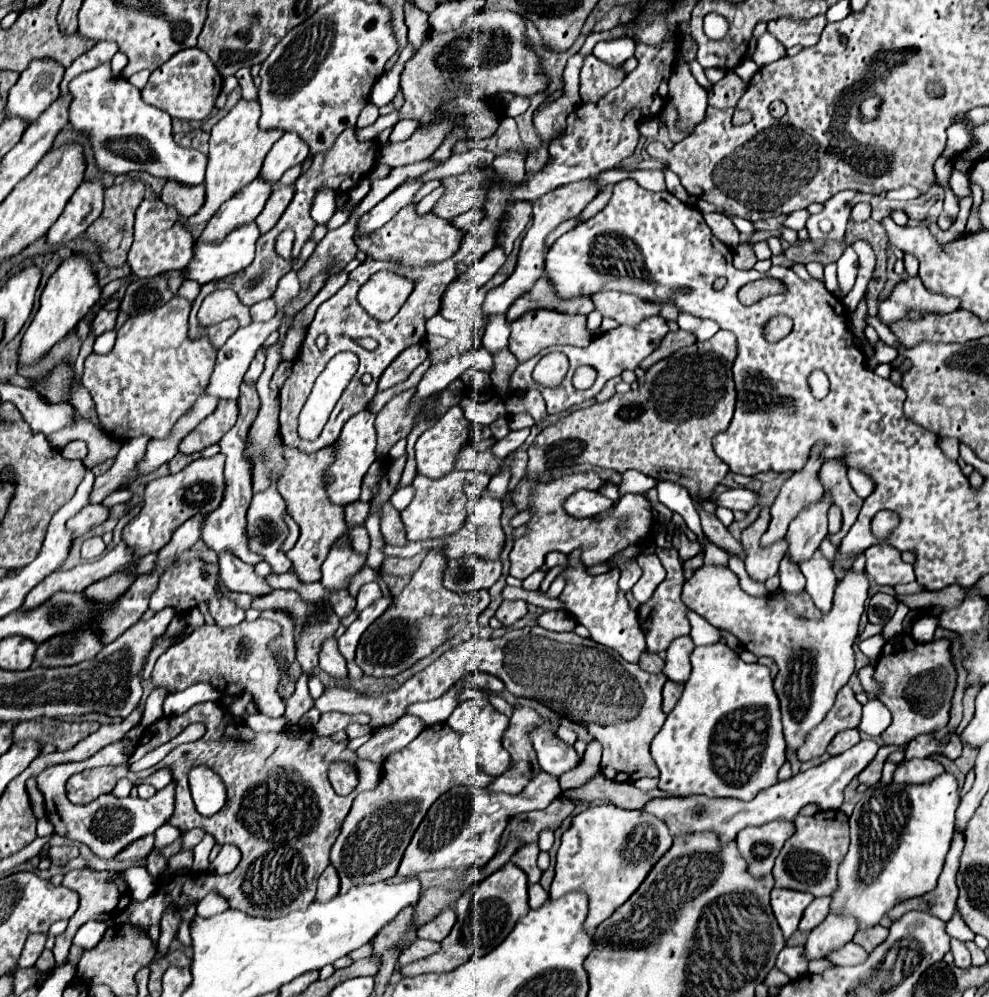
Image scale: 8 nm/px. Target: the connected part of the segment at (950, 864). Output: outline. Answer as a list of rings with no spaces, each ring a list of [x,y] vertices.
[[[958,832],[954,833],[951,850],[949,850],[949,856],[945,860],[945,868],[939,876],[939,882],[935,886],[935,890],[923,894],[921,898],[911,898],[909,902],[905,904],[899,904],[899,908],[895,908],[889,918],[897,920],[899,916],[903,916],[905,912],[909,910],[925,910],[937,918],[941,918],[943,922],[949,920],[949,916],[953,914],[953,908],[955,908],[955,900],[957,900],[957,884],[955,882],[955,876],[957,870],[959,870],[959,858],[961,858],[961,852],[965,848],[965,834]]]

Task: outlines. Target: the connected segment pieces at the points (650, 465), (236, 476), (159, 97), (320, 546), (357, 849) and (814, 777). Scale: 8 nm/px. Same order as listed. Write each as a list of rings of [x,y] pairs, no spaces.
[[[719,330],[713,338],[709,338],[705,342],[697,342],[693,346],[685,346],[685,348],[677,350],[673,356],[669,356],[669,358],[661,360],[659,364],[655,364],[653,368],[649,368],[647,374],[643,378],[639,378],[637,392],[615,394],[611,400],[607,400],[603,404],[593,404],[591,408],[575,410],[569,416],[561,418],[559,422],[543,428],[541,434],[535,438],[535,442],[529,448],[529,462],[527,462],[527,472],[525,472],[523,480],[537,478],[539,474],[551,470],[553,466],[565,466],[565,464],[573,466],[573,464],[593,462],[593,466],[613,468],[617,472],[633,468],[655,480],[669,480],[669,482],[681,484],[693,496],[695,508],[701,516],[703,532],[709,536],[709,540],[715,542],[719,548],[739,554],[743,558],[743,548],[731,536],[727,526],[715,514],[703,510],[707,496],[729,474],[729,466],[719,456],[715,456],[711,440],[715,434],[725,432],[733,418],[735,386],[733,386],[731,366],[733,366],[733,356],[737,354],[735,348],[737,348],[737,342],[735,342],[733,332]]]
[[[259,348],[247,374],[245,374],[245,380],[241,382],[241,394],[237,398],[237,406],[239,406],[239,418],[235,422],[235,426],[219,440],[219,448],[221,452],[227,456],[227,462],[225,462],[225,494],[223,494],[223,502],[221,506],[211,512],[203,524],[203,542],[215,550],[215,552],[221,552],[221,550],[231,550],[235,556],[239,556],[243,562],[247,564],[255,564],[261,560],[261,556],[249,552],[247,544],[245,544],[245,512],[249,508],[249,500],[253,496],[251,492],[251,476],[249,476],[249,462],[243,458],[243,450],[247,446],[247,430],[249,430],[249,424],[253,422],[253,416],[257,416],[257,408],[259,408],[259,396],[257,396],[257,390],[255,390],[255,384],[257,384],[257,378],[261,376],[263,372],[263,364],[265,364],[265,350]]]
[[[197,46],[193,48],[185,48],[179,50],[177,54],[173,54],[161,68],[157,68],[147,86],[141,90],[141,96],[147,104],[169,112],[173,118],[179,120],[205,120],[209,116],[209,112],[215,106],[215,100],[221,92],[221,74],[217,72],[217,68],[213,66],[213,62],[209,60],[209,56],[199,50]]]
[[[285,446],[285,458],[289,460],[285,472],[281,474],[281,480],[277,484],[277,490],[287,502],[289,516],[299,524],[301,536],[293,550],[289,550],[289,558],[293,562],[293,570],[297,572],[301,582],[317,582],[321,578],[321,564],[327,557],[331,546],[347,530],[343,520],[343,508],[337,508],[335,504],[329,504],[329,498],[325,498],[325,480],[321,480],[321,472],[325,472],[325,464],[329,464],[329,446],[313,452],[303,454],[293,448]]]
[[[445,722],[425,728],[413,744],[385,760],[379,786],[355,798],[341,834],[331,848],[331,864],[341,878],[339,894],[359,884],[375,884],[395,876],[403,852],[431,804],[453,786],[473,786],[473,782],[481,782],[481,766],[457,758],[457,742],[459,734]]]
[[[861,740],[847,752],[833,756],[815,768],[799,772],[791,780],[781,780],[767,790],[761,790],[749,802],[737,800],[737,798],[707,798],[703,794],[651,798],[643,806],[643,812],[649,812],[655,818],[663,820],[675,838],[713,830],[713,834],[717,834],[717,840],[725,846],[731,840],[735,840],[735,836],[747,826],[763,826],[771,820],[793,820],[799,814],[799,810],[811,802],[815,802],[821,810],[839,810],[839,806],[843,804],[845,786],[875,758],[877,750],[879,750],[879,744],[875,740]]]

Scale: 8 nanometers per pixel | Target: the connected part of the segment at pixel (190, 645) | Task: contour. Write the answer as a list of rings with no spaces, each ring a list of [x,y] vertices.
[[[257,618],[255,622],[243,620],[231,628],[221,628],[217,624],[203,626],[159,656],[151,682],[155,688],[165,688],[169,694],[181,692],[197,682],[209,682],[223,696],[239,696],[247,692],[261,714],[277,718],[285,710],[285,702],[277,692],[281,666],[269,648],[269,642],[277,636],[281,636],[281,626],[263,618]]]

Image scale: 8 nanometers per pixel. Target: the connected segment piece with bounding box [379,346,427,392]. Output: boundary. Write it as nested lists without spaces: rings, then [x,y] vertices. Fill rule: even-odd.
[[[413,346],[407,348],[405,352],[401,352],[401,356],[397,356],[397,360],[393,360],[393,364],[389,364],[389,368],[381,374],[379,380],[379,392],[403,382],[409,378],[409,374],[427,358],[427,348],[425,346]]]

